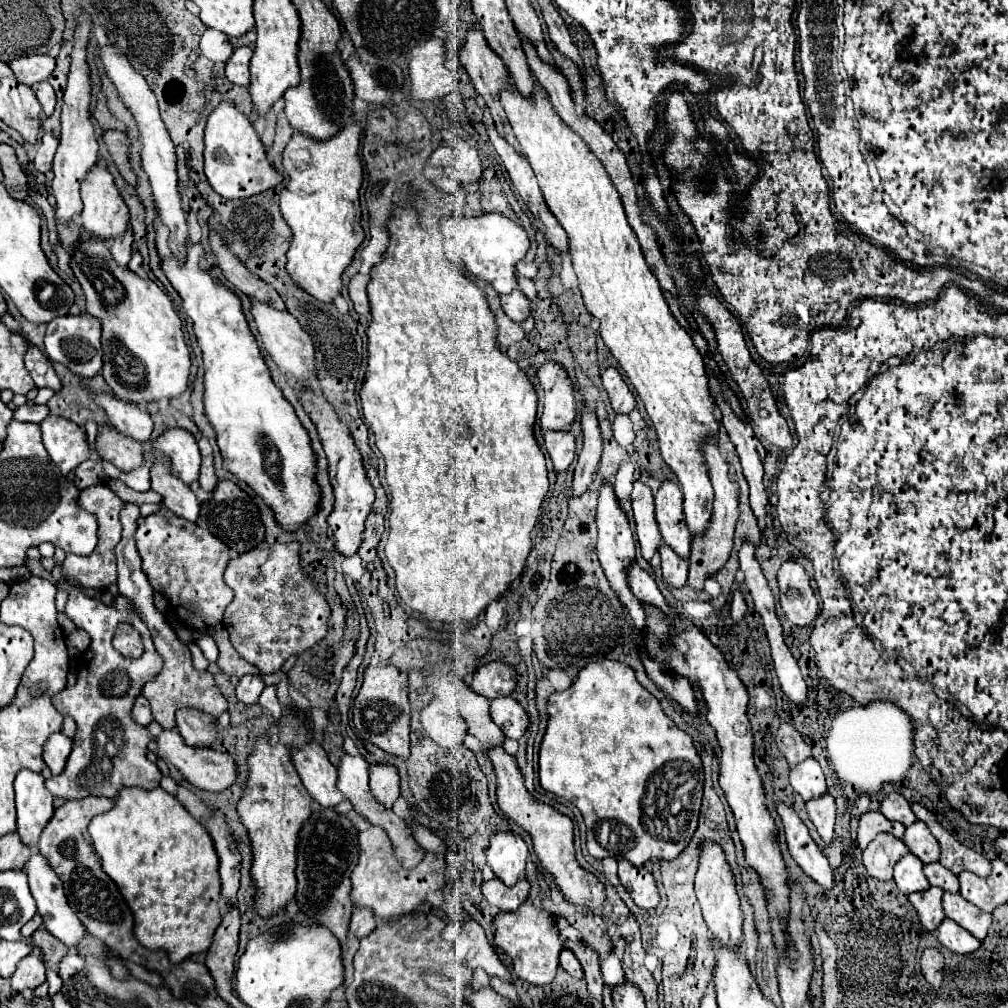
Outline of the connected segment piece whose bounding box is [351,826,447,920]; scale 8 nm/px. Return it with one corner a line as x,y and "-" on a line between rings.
369,826
367,830
359,832
359,848
361,848
359,864
351,876
351,882
353,882
351,900
355,906
371,908
377,918
391,920
397,916
411,914
425,902
429,892
437,892
445,886
445,866
447,864
445,864
443,854
427,852
423,862
417,868
405,870
393,856
389,836
385,836
385,830
377,826

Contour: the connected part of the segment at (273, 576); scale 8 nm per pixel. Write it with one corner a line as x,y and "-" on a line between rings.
273,544
265,548
253,548
245,554
230,553
230,560
225,568
225,582
233,588
235,598
225,610
223,626
231,636
233,648
253,666
257,666
263,674
273,674
281,670
289,656
297,656
303,650
315,646
327,634
327,622
331,610
325,598
317,592
311,580
303,574
299,564
299,544

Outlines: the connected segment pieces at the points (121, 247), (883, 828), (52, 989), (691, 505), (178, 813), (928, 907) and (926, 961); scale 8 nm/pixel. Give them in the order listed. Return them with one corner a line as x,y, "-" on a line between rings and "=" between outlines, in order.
127,230
123,236
115,239
111,246
111,253
116,262
121,266
127,266
131,259
132,248
134,241
133,232
=
867,812
867,814
863,814
861,820
859,820
859,836
857,836
859,848
865,850
867,844
869,844
877,834
881,834
881,832
887,832
887,834
893,834
893,836
897,836
897,838
903,838
905,826
887,820
881,812
=
47,964
47,982
49,985
48,994
50,996
58,993
63,986
63,980
59,978
59,974
49,964
=
537,88
533,100
525,100
517,90
501,92
501,104
539,180
549,210
569,234
569,254
585,306
599,318
601,338
641,396
657,430
663,460
679,480
689,532
693,538
705,534
713,512
713,486
701,448
709,436
717,436
721,420
709,392
703,356
691,336
673,320
657,278
649,272
637,238
625,220
621,198
587,144
553,116
541,88
=
133,788
133,790
121,790
121,794
117,796
115,800
115,806
109,810
109,812
103,812
103,814
97,814
91,824
89,824
89,834
93,838
93,848
97,850
97,854
101,856
101,864
103,864
103,870
107,872
107,876
117,884
121,896
125,898
127,906
131,908
133,912
133,934
137,936
137,940
149,948
149,950
165,950
169,960
173,960
173,964
181,964
183,960
187,960
189,956
193,954
199,954
199,952
205,952
211,942
213,942
213,934
215,934
215,928
219,926
221,922
221,880
219,880
219,858
217,858
217,852
215,852
215,846
213,846
213,840
211,836
207,834
207,830
185,810
185,806
173,798
171,794
167,794
163,788
157,788
157,790
141,790
141,788
=
929,888
925,892
917,892
917,894
909,896
909,902
915,906
915,910
919,914
919,922
925,930
933,932
945,918
945,912
941,906
941,896
943,896
941,888
=
925,948
921,954
921,974
931,986
939,988
943,984
943,968
945,968
943,954
937,948

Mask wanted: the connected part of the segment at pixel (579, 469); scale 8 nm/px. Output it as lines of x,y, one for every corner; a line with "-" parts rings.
583,406
581,426
583,426
583,448
581,448
577,464
575,464
571,496
581,496
589,488
589,484
593,482
593,474
597,472
601,452
603,452
603,438
599,432
597,416
593,412
589,412
587,406

